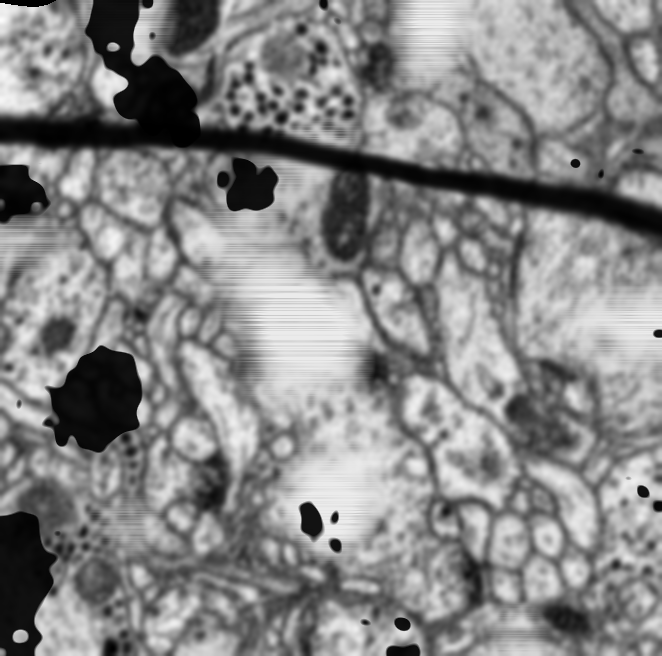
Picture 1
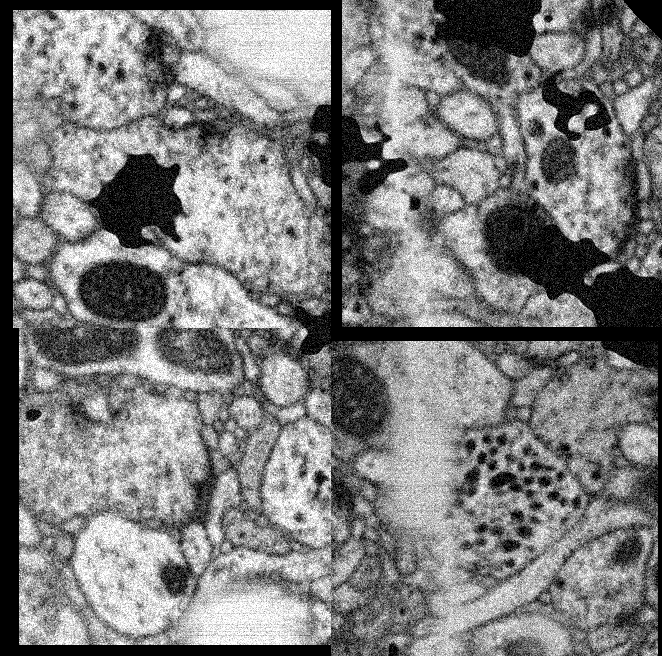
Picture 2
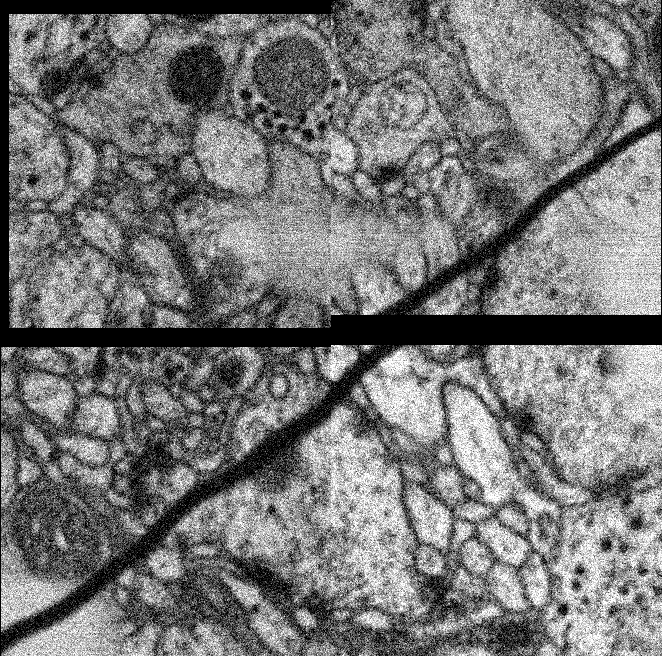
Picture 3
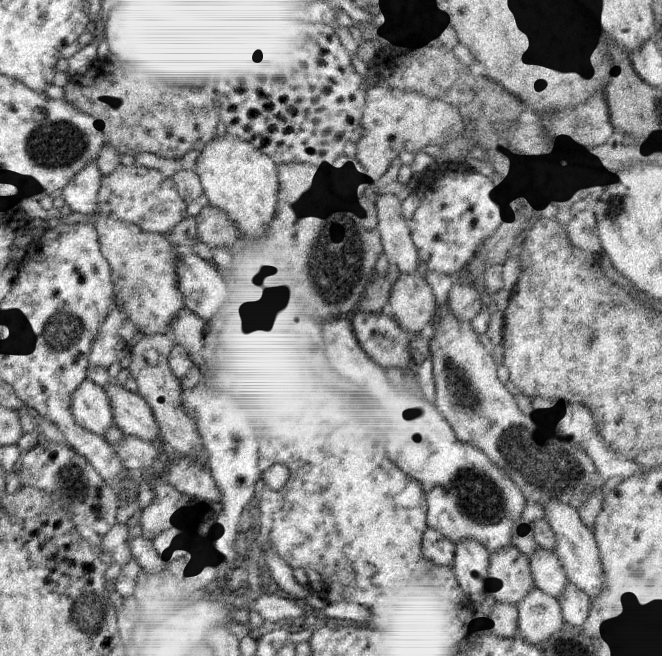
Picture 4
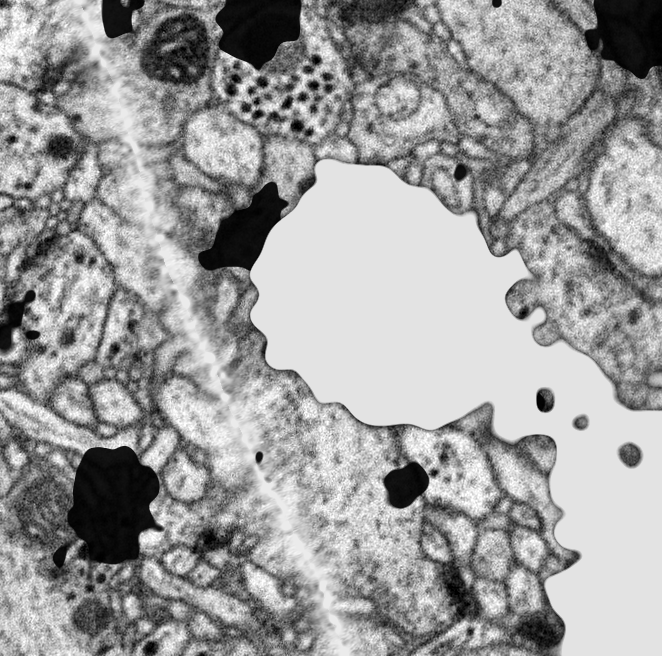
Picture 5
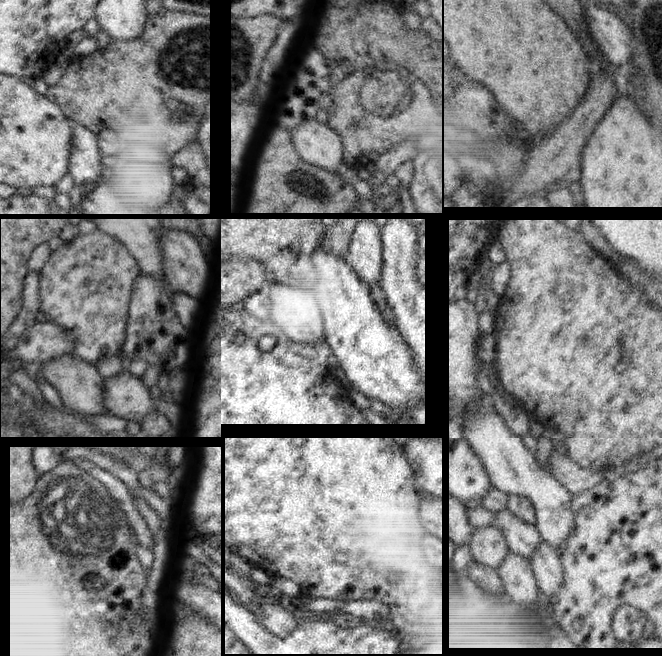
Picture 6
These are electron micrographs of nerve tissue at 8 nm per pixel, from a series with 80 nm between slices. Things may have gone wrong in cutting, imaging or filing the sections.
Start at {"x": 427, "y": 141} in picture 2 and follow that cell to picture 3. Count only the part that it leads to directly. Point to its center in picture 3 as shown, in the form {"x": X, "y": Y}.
{"x": 95, "y": 415}

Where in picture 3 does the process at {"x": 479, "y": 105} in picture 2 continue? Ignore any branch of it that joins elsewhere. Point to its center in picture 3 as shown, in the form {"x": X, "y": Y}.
{"x": 44, "y": 394}

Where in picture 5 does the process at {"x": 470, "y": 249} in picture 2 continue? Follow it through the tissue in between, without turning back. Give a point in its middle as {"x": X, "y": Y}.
{"x": 122, "y": 244}

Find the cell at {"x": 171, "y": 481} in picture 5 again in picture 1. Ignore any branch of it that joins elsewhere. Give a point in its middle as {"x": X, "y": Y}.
{"x": 193, "y": 438}

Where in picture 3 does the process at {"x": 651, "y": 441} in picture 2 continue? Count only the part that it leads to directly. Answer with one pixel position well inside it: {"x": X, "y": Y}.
{"x": 129, "y": 26}

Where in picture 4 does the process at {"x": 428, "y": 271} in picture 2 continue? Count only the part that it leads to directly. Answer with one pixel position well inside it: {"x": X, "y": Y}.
{"x": 203, "y": 290}

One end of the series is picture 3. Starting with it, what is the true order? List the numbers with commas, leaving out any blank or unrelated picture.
3, 6, 5, 1, 4, 2

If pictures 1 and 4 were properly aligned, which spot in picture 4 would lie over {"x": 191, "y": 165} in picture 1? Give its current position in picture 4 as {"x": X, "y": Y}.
{"x": 181, "y": 213}

